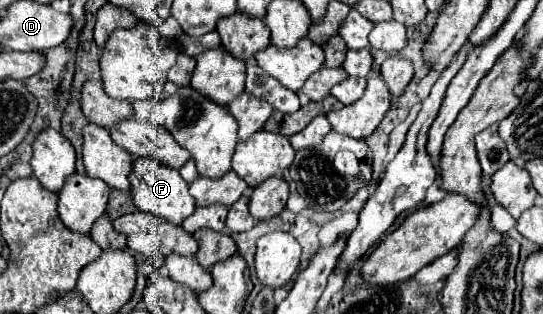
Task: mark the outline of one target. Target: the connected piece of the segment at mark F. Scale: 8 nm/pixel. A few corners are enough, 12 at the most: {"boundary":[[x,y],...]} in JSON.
{"boundary":[[135,157],[133,205],[175,225],[195,199],[179,171]]}

